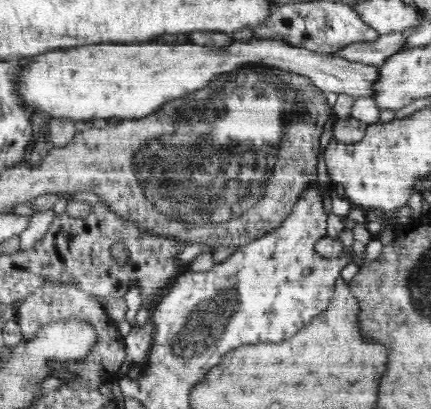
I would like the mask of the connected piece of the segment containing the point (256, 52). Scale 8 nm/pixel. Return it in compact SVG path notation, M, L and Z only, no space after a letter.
M253 37L250 42L234 42L230 46L214 48L213 46L200 46L191 42L182 44L167 43L134 43L134 44L94 44L74 47L71 49L47 52L35 57L21 58L23 70L23 88L21 94L29 106L50 119L66 119L72 122L94 120L134 120L142 119L156 113L164 104L181 96L191 94L208 86L216 76L230 74L232 71L244 66L266 65L267 67L280 68L290 73L304 74L310 77L324 93L337 95L350 95L352 98L374 96L372 86L380 77L378 66L368 66L355 63L342 57L326 52L316 52L305 48L296 48L280 40L270 40Z

